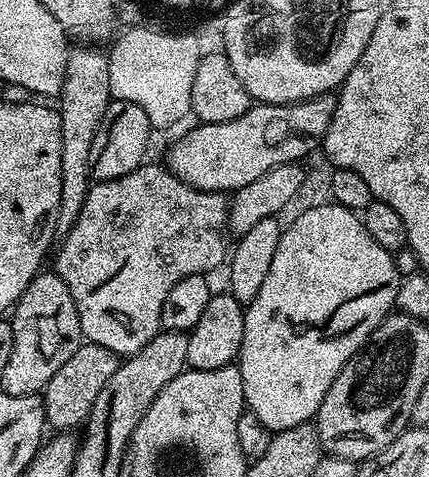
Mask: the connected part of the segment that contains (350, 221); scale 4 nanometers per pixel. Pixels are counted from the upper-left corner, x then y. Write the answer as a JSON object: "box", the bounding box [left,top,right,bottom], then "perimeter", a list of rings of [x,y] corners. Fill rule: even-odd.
{"box":[239,204,401,432],"perimeter":[[[330,204],[312,208],[299,217],[299,220],[284,227],[281,231],[279,248],[275,248],[275,257],[271,260],[271,269],[267,272],[267,276],[259,288],[259,296],[255,296],[255,300],[251,300],[245,306],[243,344],[239,355],[239,365],[243,376],[243,392],[248,413],[259,416],[259,420],[263,420],[265,427],[274,432],[312,423],[319,412],[319,404],[323,404],[323,396],[327,396],[331,384],[335,384],[335,376],[339,376],[341,369],[357,355],[358,350],[373,335],[373,329],[380,326],[383,319],[396,307],[401,280],[401,274],[395,268],[395,260],[391,251],[382,248],[373,239],[371,232],[367,232],[360,217],[354,211],[348,210],[346,206]]]}

